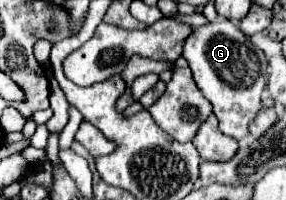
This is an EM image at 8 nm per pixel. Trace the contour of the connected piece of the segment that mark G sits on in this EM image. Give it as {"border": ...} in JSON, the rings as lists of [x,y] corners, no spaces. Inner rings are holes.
{"border":[[[208,22],[194,28],[184,44],[182,56],[188,60],[200,92],[210,100],[220,122],[220,130],[234,140],[246,136],[248,124],[262,108],[260,94],[266,84],[268,70],[264,52],[256,44],[252,44],[250,38],[246,38],[242,30],[236,28],[232,22]]]}

